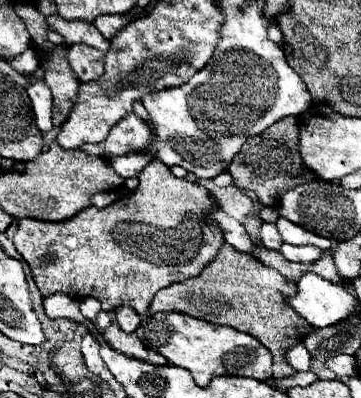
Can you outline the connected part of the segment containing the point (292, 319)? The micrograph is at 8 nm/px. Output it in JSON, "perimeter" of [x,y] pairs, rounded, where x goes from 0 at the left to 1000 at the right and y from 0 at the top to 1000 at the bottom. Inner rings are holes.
{"perimeter":[[[620,611],[598,641],[598,651],[565,671],[565,681],[548,696],[532,696],[504,711],[482,711],[471,721],[443,726],[427,741],[427,756],[416,766],[421,786],[438,781],[499,781],[548,802],[571,802],[598,817],[632,817],[659,832],[676,832],[698,847],[709,847],[720,862],[731,862],[753,892],[759,892],[759,947],[787,952],[814,937],[825,937],[798,907],[792,882],[814,867],[825,867],[842,842],[859,842],[870,832],[864,817],[848,812],[798,761],[798,746],[814,746],[825,736],[820,711],[792,706],[776,681],[726,666],[709,646],[687,636],[654,636],[643,616]],[[825,827],[842,827],[831,837]]]}

